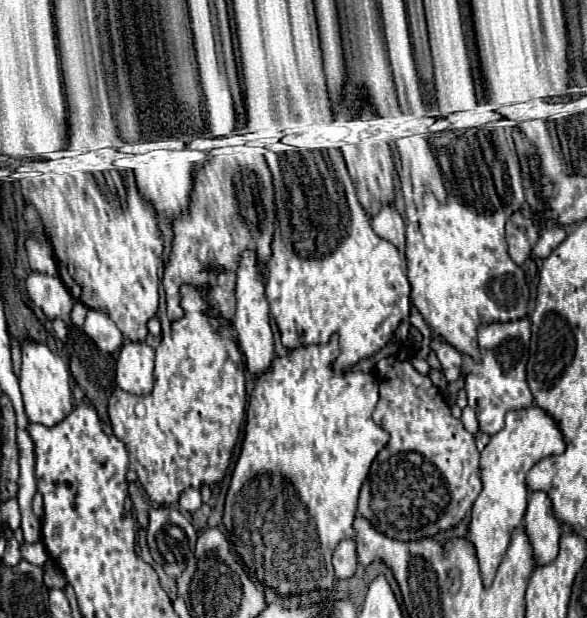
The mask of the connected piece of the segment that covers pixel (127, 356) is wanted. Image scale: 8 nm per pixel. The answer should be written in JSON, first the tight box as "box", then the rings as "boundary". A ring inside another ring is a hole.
{"box":[116,343,154,395],"boundary":[[[124,343],[118,355],[116,383],[132,395],[148,395],[154,383],[154,349],[146,343]]]}

